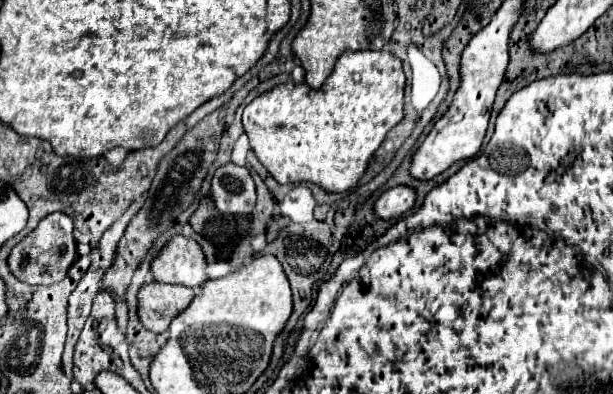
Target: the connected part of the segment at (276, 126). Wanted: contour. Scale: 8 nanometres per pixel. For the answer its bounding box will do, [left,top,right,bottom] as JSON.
[243,52,405,192]

